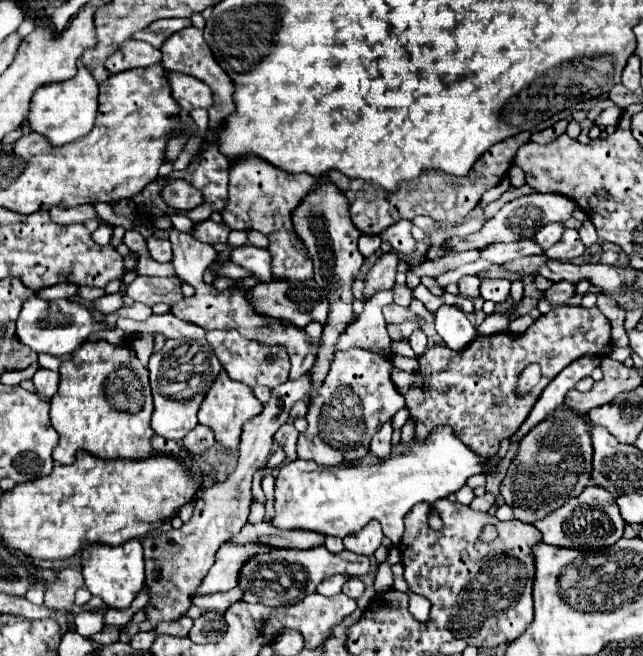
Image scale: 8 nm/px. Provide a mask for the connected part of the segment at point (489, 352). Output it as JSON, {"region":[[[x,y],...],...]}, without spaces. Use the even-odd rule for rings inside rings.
{"region":[[[559,305],[553,307],[547,315],[541,315],[523,335],[509,335],[509,333],[497,333],[497,335],[479,335],[471,345],[467,345],[463,351],[451,351],[443,345],[433,345],[425,351],[425,355],[419,357],[419,375],[407,375],[401,369],[393,369],[391,377],[399,389],[399,393],[407,401],[407,409],[411,411],[411,417],[417,419],[415,437],[425,439],[429,431],[439,425],[447,423],[453,427],[455,435],[469,445],[479,455],[495,455],[499,451],[499,443],[505,437],[515,435],[523,421],[529,417],[535,401],[543,393],[543,389],[563,371],[567,365],[571,365],[575,359],[593,355],[601,357],[611,351],[611,323],[609,319],[597,309],[585,309],[581,305]],[[529,363],[539,363],[541,367],[541,381],[525,395],[517,393],[517,379],[523,373],[523,369]]]}

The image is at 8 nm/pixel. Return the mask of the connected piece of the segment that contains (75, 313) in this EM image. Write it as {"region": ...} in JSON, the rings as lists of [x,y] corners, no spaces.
{"region":[[[33,295],[31,299],[27,299],[23,303],[23,311],[17,321],[17,335],[19,335],[21,343],[29,345],[37,353],[45,351],[45,353],[51,353],[57,357],[73,353],[81,343],[87,341],[87,337],[93,331],[101,331],[101,329],[111,329],[111,327],[107,327],[103,321],[97,321],[97,317],[93,317],[89,313],[89,309],[85,305],[81,305],[79,301],[71,301],[71,299],[47,301],[37,295]]]}

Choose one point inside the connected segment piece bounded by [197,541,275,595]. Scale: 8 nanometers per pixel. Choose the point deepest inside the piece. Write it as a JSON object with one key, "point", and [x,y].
{"point":[224,575]}

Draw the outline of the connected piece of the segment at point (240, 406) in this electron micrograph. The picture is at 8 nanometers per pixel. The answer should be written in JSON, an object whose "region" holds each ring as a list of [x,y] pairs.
{"region":[[[221,369],[219,377],[217,377],[215,383],[211,385],[211,389],[207,391],[205,401],[203,401],[201,409],[199,409],[199,423],[211,427],[213,433],[215,433],[215,439],[217,439],[221,445],[235,449],[235,447],[239,447],[239,437],[241,437],[241,429],[243,429],[245,421],[247,421],[249,417],[259,415],[261,409],[263,409],[263,405],[255,399],[253,389],[247,387],[247,385],[243,385],[243,383],[231,381],[231,379],[227,377],[227,371]]]}

